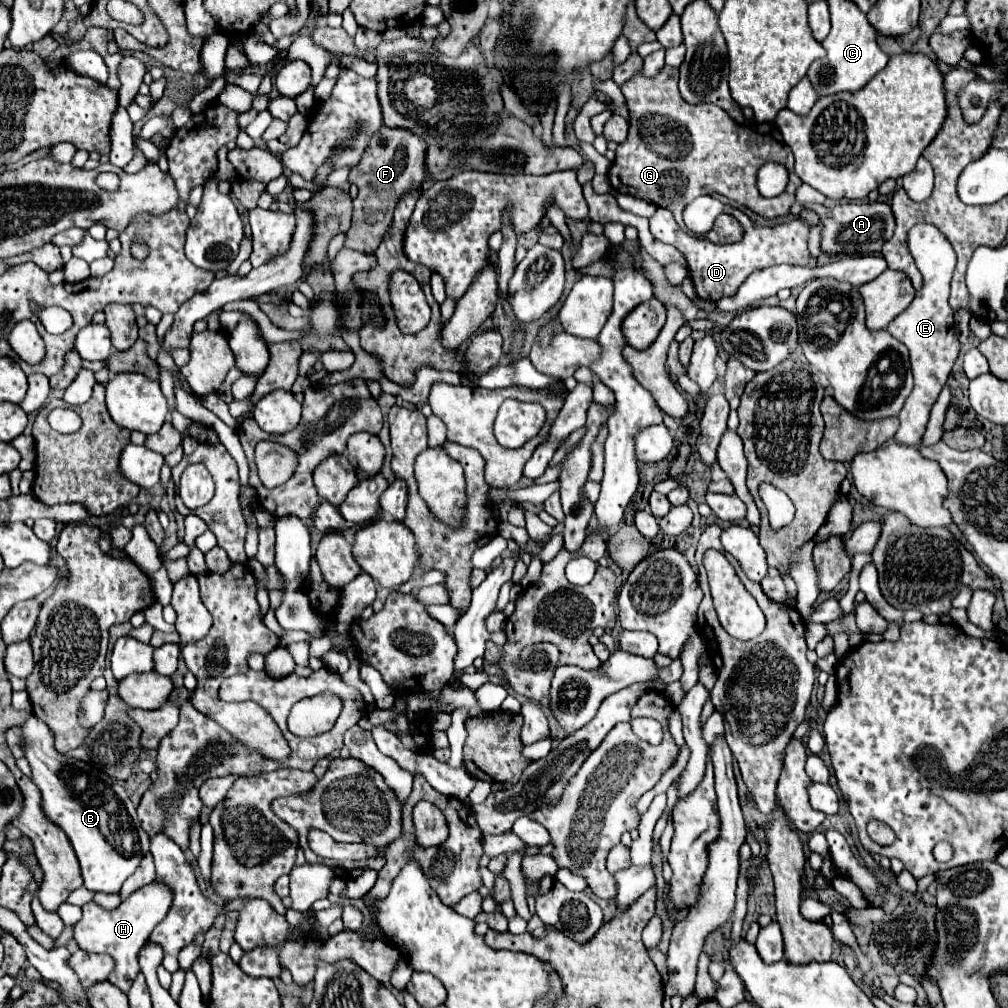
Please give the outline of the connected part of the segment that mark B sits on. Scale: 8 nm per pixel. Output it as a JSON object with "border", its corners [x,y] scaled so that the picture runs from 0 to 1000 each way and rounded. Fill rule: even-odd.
{"border":[[[29,709],[19,723],[23,747],[33,765],[31,775],[39,781],[43,791],[43,807],[68,830],[80,858],[84,880],[104,886],[118,884],[122,874],[138,860],[148,844],[148,828],[140,822],[134,799],[122,779],[102,765],[96,765],[96,761],[59,747],[55,743],[55,727],[47,717],[37,713],[37,709]],[[80,769],[84,769],[84,779],[82,783],[74,783],[70,775]]]}

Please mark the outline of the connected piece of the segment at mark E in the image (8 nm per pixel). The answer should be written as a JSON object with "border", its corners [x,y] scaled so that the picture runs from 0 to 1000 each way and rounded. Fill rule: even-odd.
{"border":[[[910,222],[901,231],[902,247],[906,251],[906,257],[916,273],[916,287],[910,289],[910,295],[904,299],[904,303],[892,311],[882,320],[882,330],[900,342],[902,346],[902,358],[908,374],[906,390],[900,394],[896,402],[896,412],[892,410],[894,424],[888,430],[888,438],[894,441],[910,441],[920,426],[924,404],[930,398],[936,382],[939,380],[939,374],[943,370],[943,364],[951,352],[953,342],[947,338],[945,330],[945,309],[939,301],[941,297],[941,281],[947,267],[947,249],[939,241],[928,224],[924,222]]]}

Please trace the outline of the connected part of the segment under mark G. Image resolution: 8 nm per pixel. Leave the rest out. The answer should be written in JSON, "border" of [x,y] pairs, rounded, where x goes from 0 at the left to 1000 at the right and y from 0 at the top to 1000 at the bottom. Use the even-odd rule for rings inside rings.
{"border":[[[660,64],[654,74],[650,76],[640,76],[640,74],[630,74],[624,78],[620,84],[616,84],[616,90],[624,102],[624,136],[620,142],[612,146],[612,158],[604,170],[604,180],[612,189],[622,189],[624,193],[630,193],[634,197],[642,197],[646,201],[652,201],[652,205],[660,205],[670,213],[670,219],[674,223],[678,221],[676,209],[678,205],[688,199],[693,193],[699,191],[719,191],[719,195],[729,197],[731,201],[743,205],[749,211],[755,211],[759,215],[771,215],[771,213],[781,213],[783,205],[789,199],[789,186],[793,186],[797,180],[787,172],[787,152],[781,146],[781,142],[775,138],[775,130],[771,128],[769,122],[753,122],[747,126],[739,126],[729,122],[715,106],[711,104],[686,104],[682,102],[672,86],[674,78],[674,68]],[[769,160],[775,162],[783,168],[785,178],[781,188],[769,195],[769,197],[759,197],[753,193],[749,186],[749,174],[751,168],[761,162]]]}

